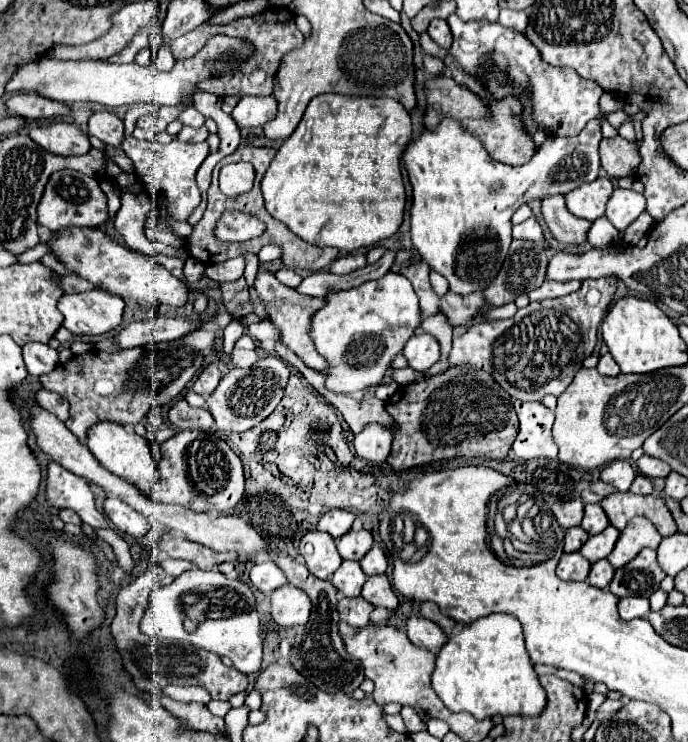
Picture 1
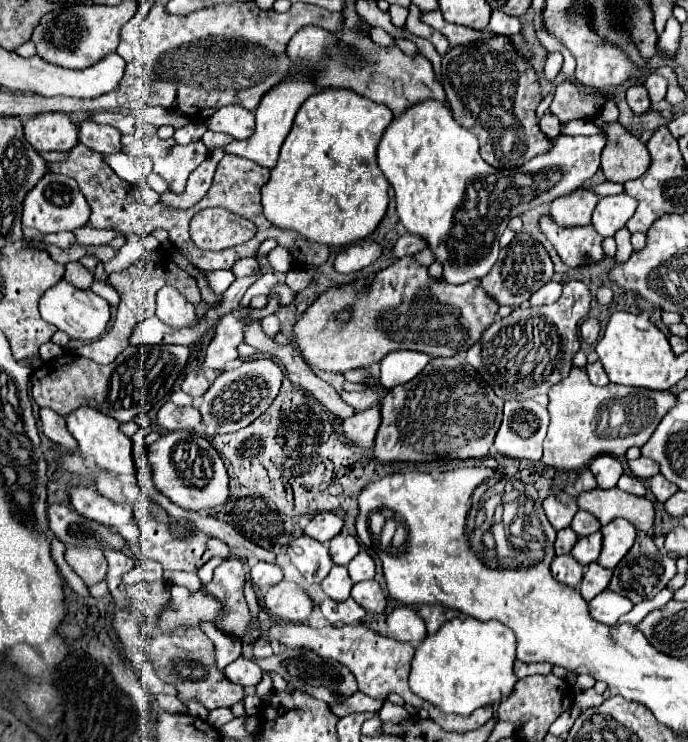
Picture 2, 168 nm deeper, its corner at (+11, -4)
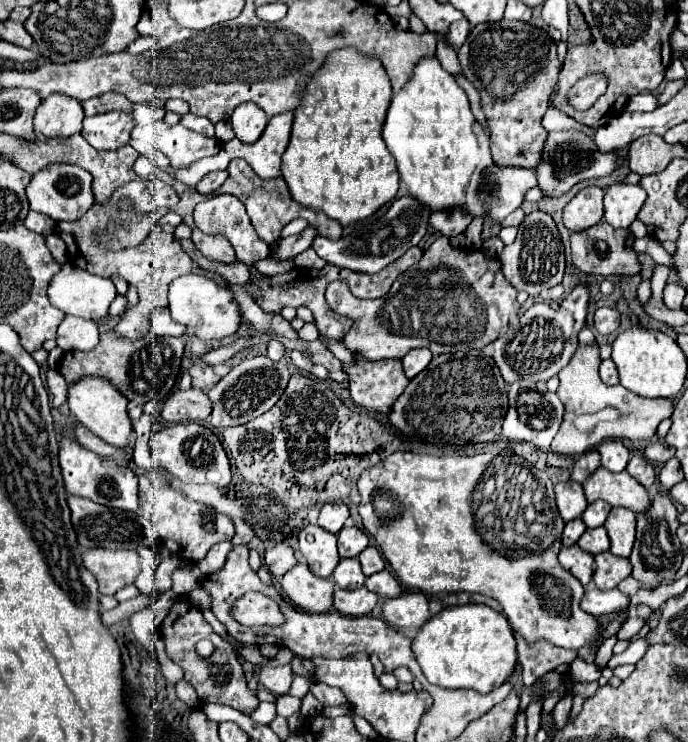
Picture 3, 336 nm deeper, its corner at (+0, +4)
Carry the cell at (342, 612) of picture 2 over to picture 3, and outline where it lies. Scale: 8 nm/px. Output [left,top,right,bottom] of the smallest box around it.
[335,587,377,615]

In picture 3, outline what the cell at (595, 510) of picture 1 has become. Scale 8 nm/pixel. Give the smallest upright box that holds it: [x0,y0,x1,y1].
[581,501,611,529]

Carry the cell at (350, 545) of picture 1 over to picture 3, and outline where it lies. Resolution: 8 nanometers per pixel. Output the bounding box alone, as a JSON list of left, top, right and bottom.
[337,527,369,557]

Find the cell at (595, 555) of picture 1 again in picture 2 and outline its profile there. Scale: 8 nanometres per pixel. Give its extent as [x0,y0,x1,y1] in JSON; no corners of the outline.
[570,531,602,565]

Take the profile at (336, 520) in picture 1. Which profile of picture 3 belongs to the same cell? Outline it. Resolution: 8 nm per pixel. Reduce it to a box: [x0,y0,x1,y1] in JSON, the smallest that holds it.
[317,503,349,533]

